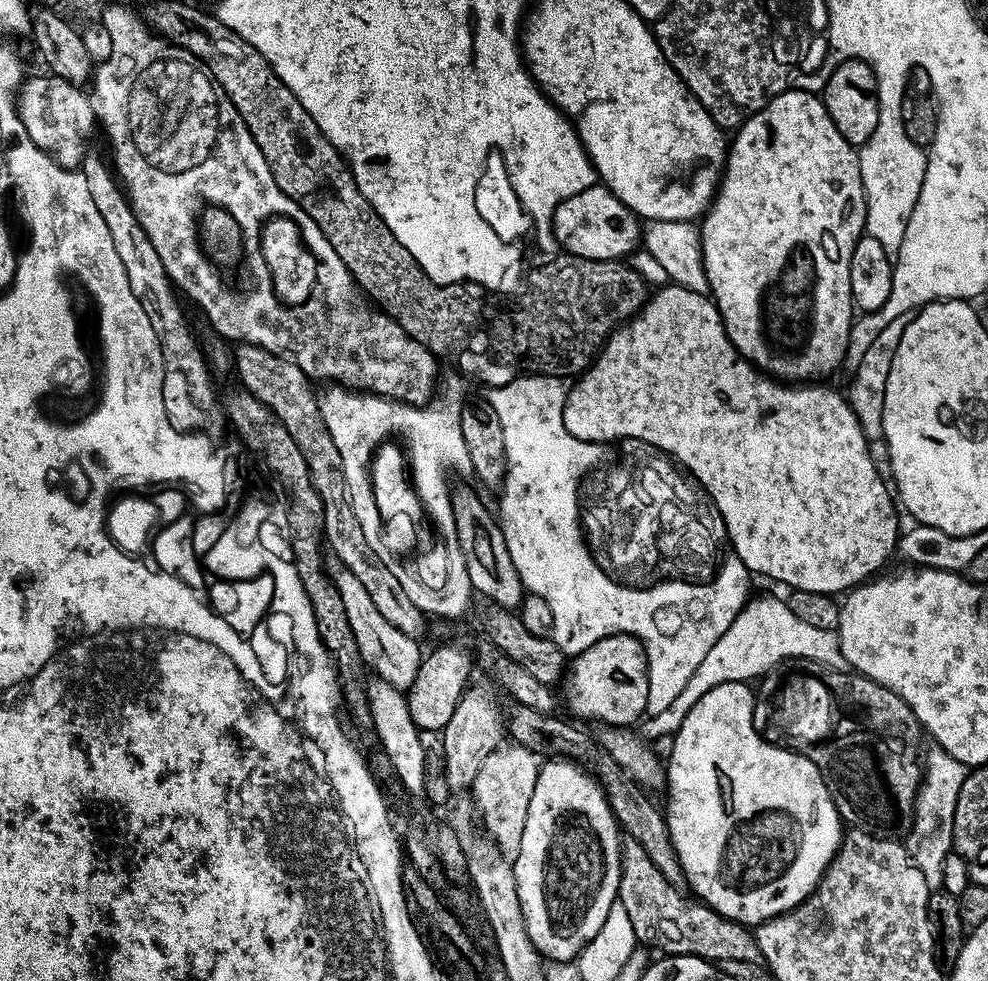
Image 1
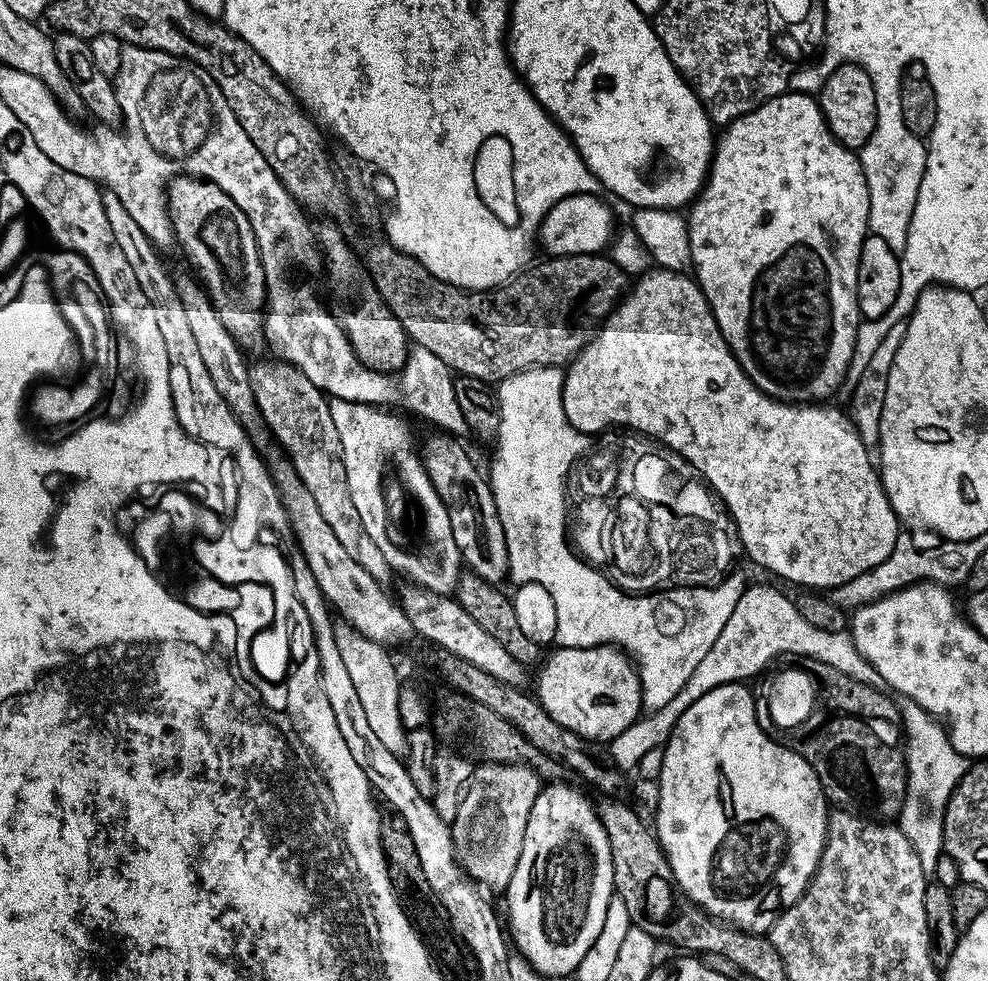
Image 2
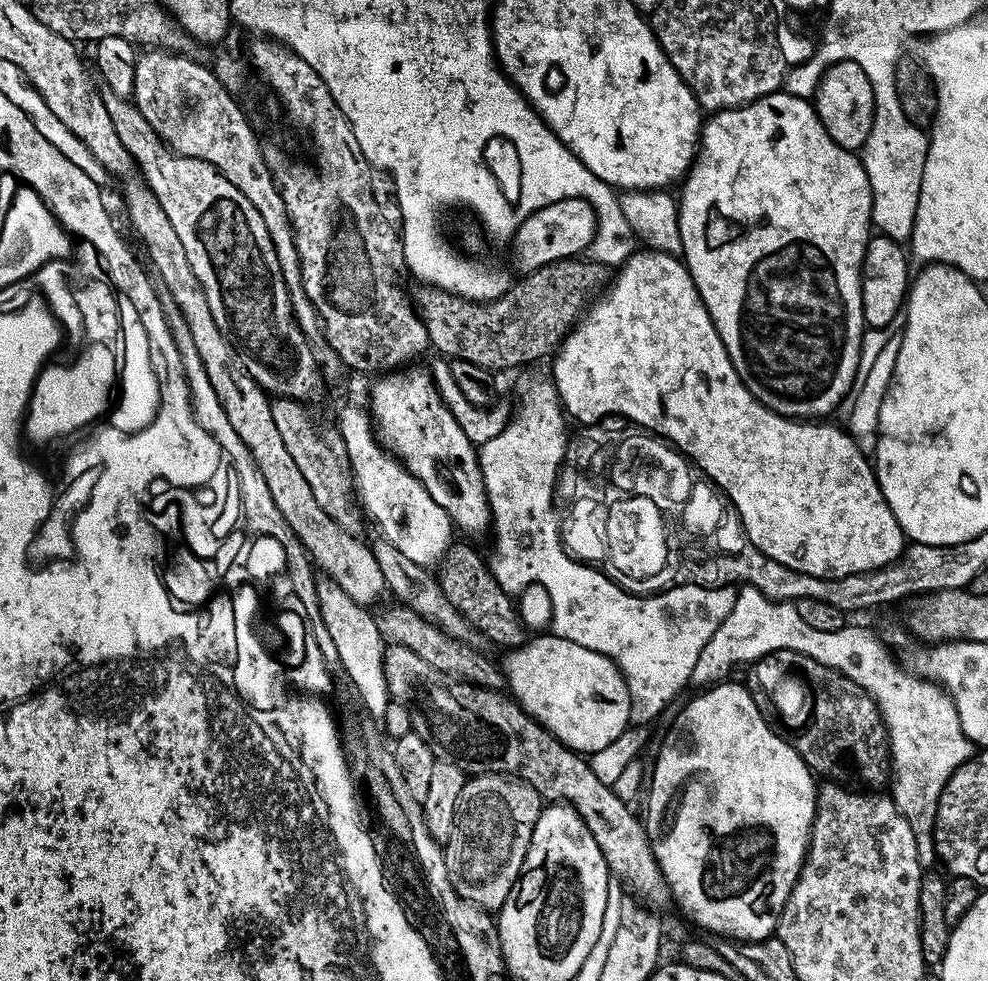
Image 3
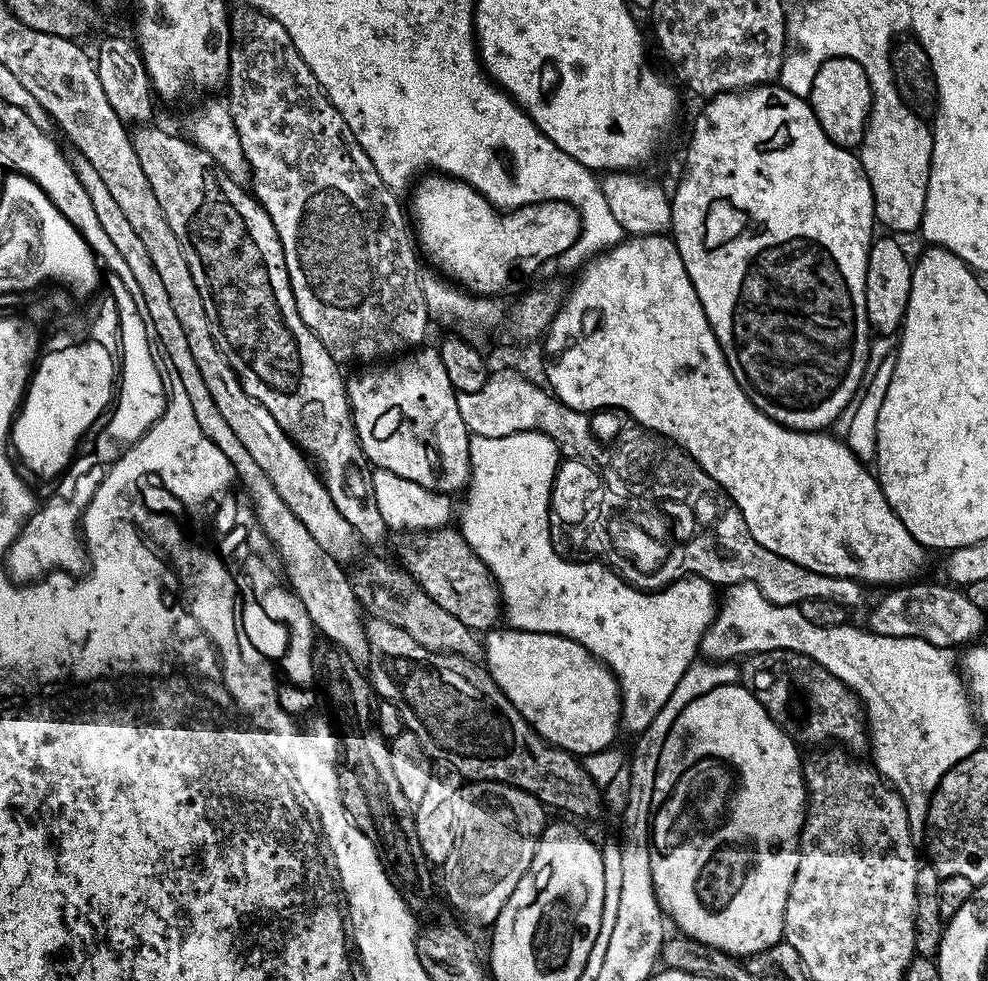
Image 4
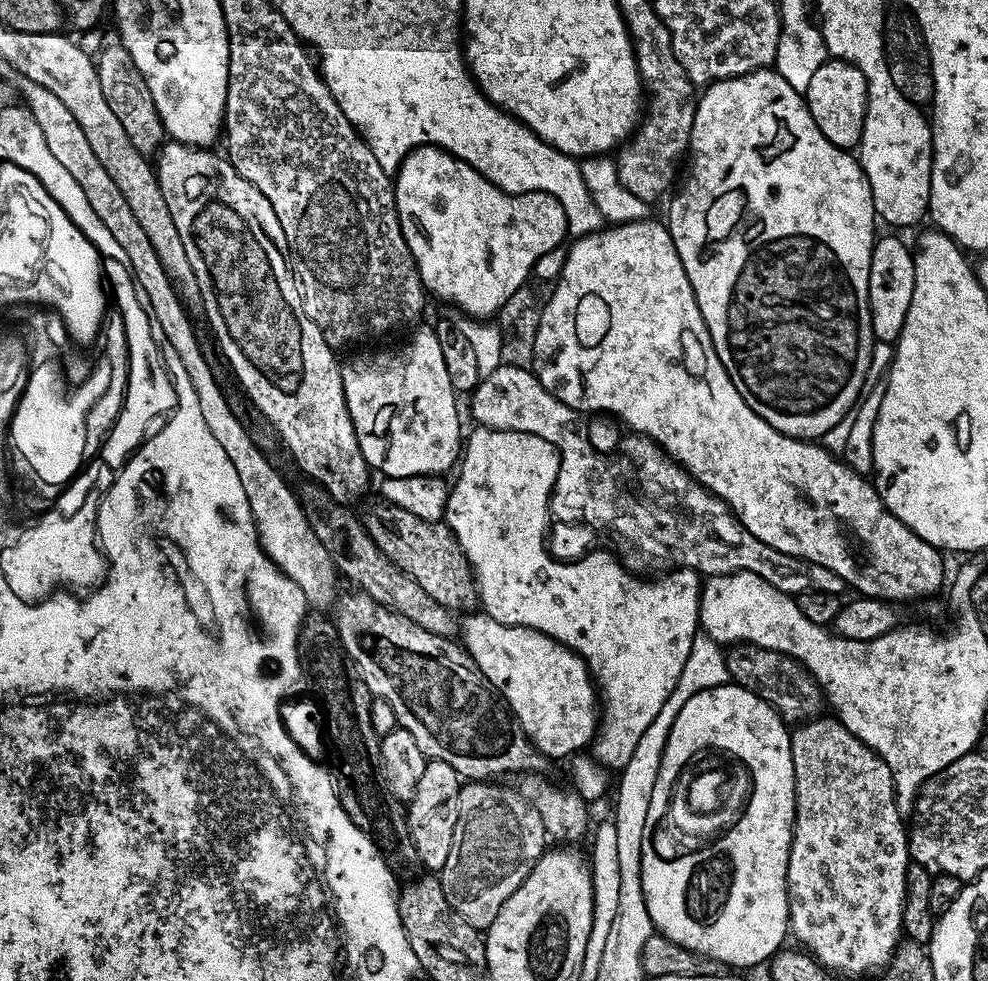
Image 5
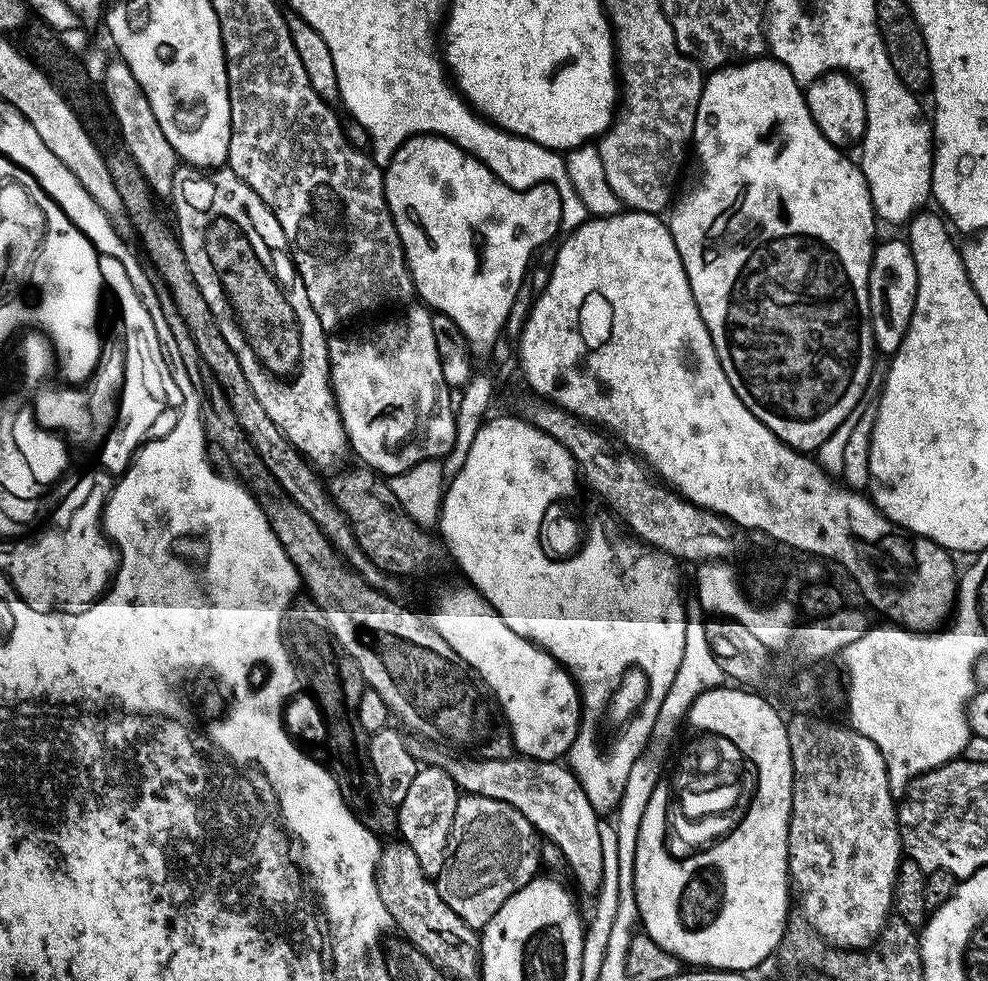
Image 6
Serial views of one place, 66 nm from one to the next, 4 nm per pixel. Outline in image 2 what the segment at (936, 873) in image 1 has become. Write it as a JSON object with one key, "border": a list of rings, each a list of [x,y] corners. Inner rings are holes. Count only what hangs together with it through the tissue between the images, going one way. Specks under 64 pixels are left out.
{"border":[[[911,702],[905,703],[900,708],[900,719],[902,721],[902,732],[906,739],[903,741],[902,747],[904,750],[904,762],[908,765],[908,785],[906,786],[906,794],[904,796],[904,805],[898,817],[898,826],[902,830],[902,834],[906,834],[906,838],[910,838],[910,844],[914,846],[914,854],[918,854],[918,862],[922,862],[922,870],[925,874],[932,874],[932,871],[940,864],[940,856],[942,860],[942,853],[944,852],[944,819],[946,818],[946,808],[950,802],[950,798],[954,794],[954,790],[958,786],[958,782],[968,772],[970,767],[969,757],[963,756],[961,752],[956,750],[952,745],[952,738],[948,735],[948,729],[941,721],[937,720],[935,716],[931,716],[922,706]]]}

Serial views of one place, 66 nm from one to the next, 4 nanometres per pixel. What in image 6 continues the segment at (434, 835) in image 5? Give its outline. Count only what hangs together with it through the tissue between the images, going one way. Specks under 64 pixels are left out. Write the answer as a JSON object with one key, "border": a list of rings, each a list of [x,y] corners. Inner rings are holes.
{"border":[[[435,766],[417,767],[414,782],[406,798],[398,806],[398,832],[418,857],[418,866],[433,878],[442,870],[448,853],[448,835],[454,826],[454,810],[458,810],[461,793],[454,778]]]}

